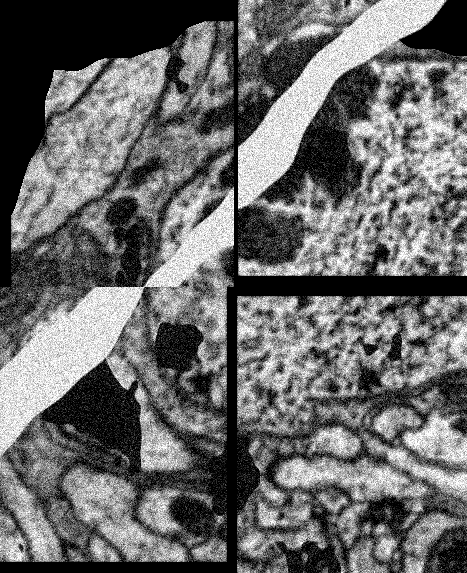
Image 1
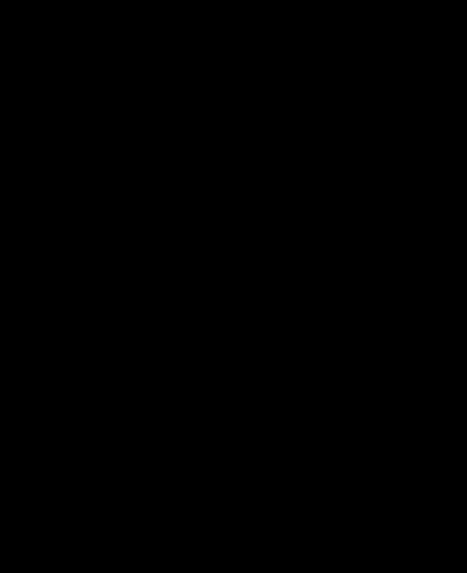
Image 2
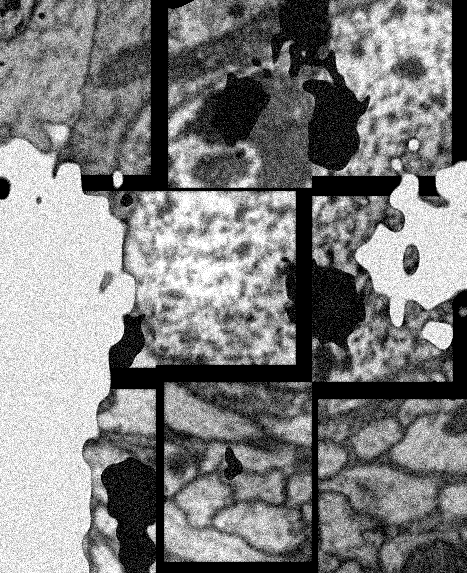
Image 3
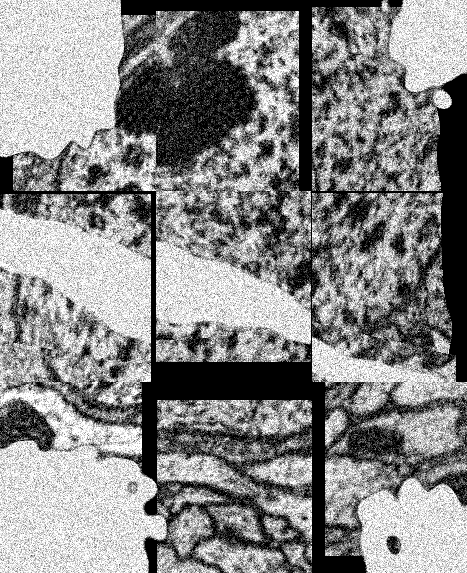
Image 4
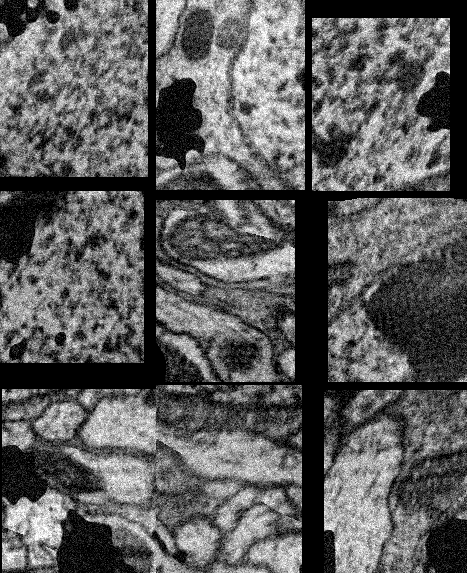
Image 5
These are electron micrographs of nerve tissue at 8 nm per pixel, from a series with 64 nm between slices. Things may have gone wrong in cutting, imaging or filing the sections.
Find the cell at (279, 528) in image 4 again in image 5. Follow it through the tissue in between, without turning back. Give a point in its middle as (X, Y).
(296, 496)

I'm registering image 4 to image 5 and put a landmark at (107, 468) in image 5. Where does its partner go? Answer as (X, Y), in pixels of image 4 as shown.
(429, 423)

